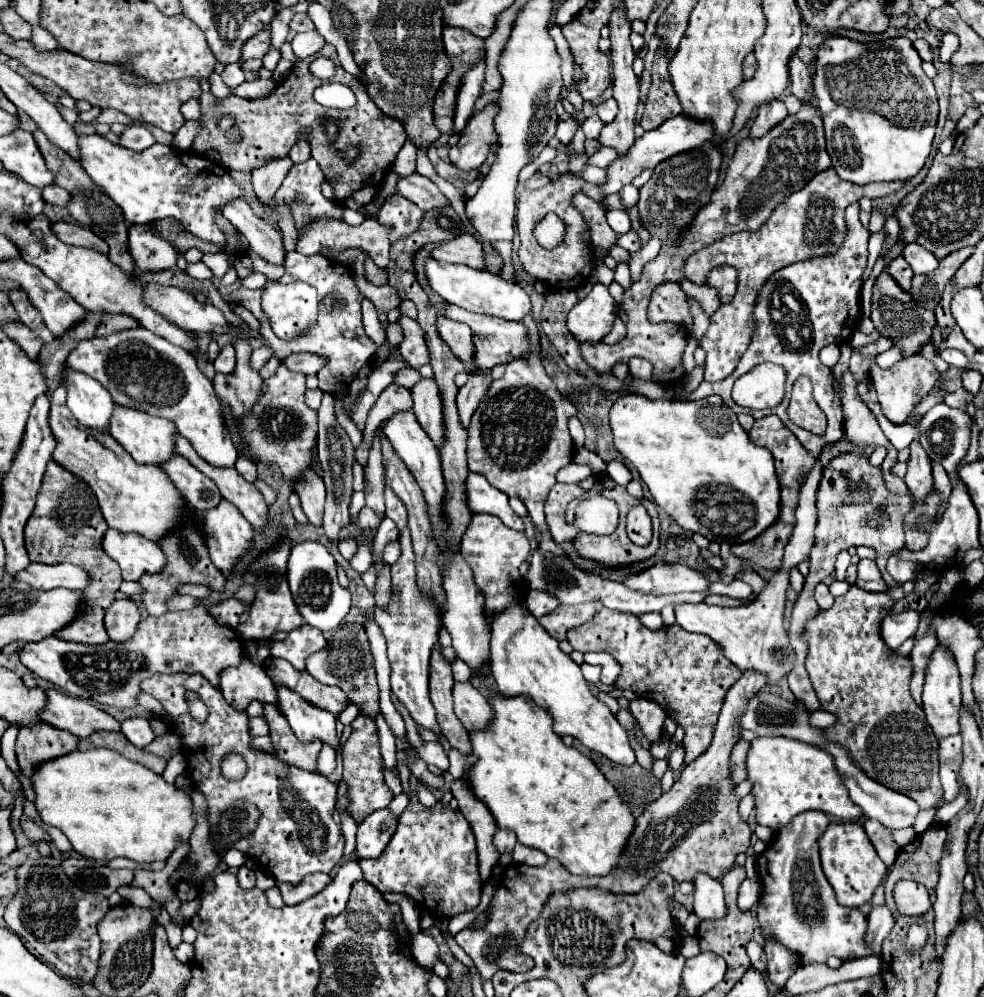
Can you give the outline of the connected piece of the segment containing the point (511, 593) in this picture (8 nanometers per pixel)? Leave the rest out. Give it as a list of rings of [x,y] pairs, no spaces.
[[[473,515],[461,541],[461,555],[469,563],[475,583],[485,595],[485,611],[489,617],[495,611],[503,611],[509,605],[525,599],[529,589],[519,573],[519,565],[529,555],[529,541],[525,533],[507,529],[495,515]]]

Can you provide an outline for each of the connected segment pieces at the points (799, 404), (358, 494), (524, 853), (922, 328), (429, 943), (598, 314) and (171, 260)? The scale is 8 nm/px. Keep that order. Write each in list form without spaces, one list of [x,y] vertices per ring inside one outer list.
[[[802,376],[793,385],[793,397],[789,403],[789,419],[797,423],[799,427],[823,435],[827,431],[827,417],[822,410],[817,407],[813,395],[811,395],[811,381],[808,377]]]
[[[355,491],[353,497],[351,497],[351,505],[349,505],[349,513],[351,513],[351,519],[355,521],[357,513],[363,509],[365,505],[365,493],[363,491]]]
[[[521,843],[515,845],[515,851],[513,851],[513,861],[515,861],[515,863],[525,863],[525,865],[545,865],[547,859],[549,859],[549,857],[547,857],[543,851],[525,847],[525,845],[521,845]]]
[[[883,271],[875,285],[873,285],[873,305],[871,305],[871,321],[875,323],[875,327],[881,331],[881,335],[891,337],[895,341],[895,345],[899,349],[903,349],[905,357],[913,355],[923,343],[927,343],[931,339],[931,331],[935,325],[935,313],[929,309],[919,307],[911,295],[907,291],[901,291],[899,283],[887,273]]]
[[[419,933],[419,935],[413,939],[411,953],[413,953],[415,961],[417,961],[421,967],[433,967],[433,961],[439,957],[439,953],[437,953],[437,943],[433,941],[433,937],[423,935],[423,933]]]
[[[595,283],[589,295],[579,301],[567,317],[569,331],[583,343],[599,343],[611,329],[617,317],[617,303],[603,283]]]
[[[151,225],[129,227],[129,251],[135,259],[137,271],[161,271],[177,263],[177,249],[167,239],[161,239]]]

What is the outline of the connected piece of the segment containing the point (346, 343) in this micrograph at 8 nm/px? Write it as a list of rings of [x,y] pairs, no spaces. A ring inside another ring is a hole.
[[[289,251],[285,257],[285,275],[279,279],[279,283],[288,284],[293,281],[305,281],[313,285],[319,291],[319,319],[317,325],[303,337],[295,341],[283,341],[273,335],[273,329],[269,325],[261,325],[261,337],[265,343],[273,349],[273,355],[277,359],[285,359],[291,353],[307,351],[307,353],[317,353],[329,359],[325,369],[319,371],[319,389],[329,391],[335,397],[341,397],[345,401],[345,409],[349,411],[351,401],[357,397],[357,393],[365,387],[367,375],[371,373],[371,359],[377,351],[377,345],[367,337],[361,321],[361,303],[363,303],[363,293],[359,291],[353,271],[343,265],[331,265],[329,259],[321,255],[301,255],[297,251]]]

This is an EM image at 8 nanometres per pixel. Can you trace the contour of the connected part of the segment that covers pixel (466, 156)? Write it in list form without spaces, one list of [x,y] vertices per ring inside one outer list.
[[[497,101],[489,103],[481,113],[477,113],[465,127],[459,143],[449,149],[449,157],[455,167],[469,171],[479,169],[489,155],[491,145],[495,145],[497,135],[493,131],[493,119],[497,117]]]

